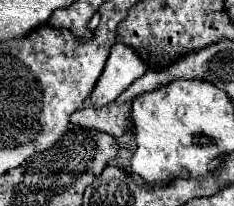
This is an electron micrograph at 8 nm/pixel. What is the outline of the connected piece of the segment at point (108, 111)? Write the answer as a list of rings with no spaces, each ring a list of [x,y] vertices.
[[[111,102],[103,108],[81,108],[71,116],[73,124],[85,126],[85,128],[103,128],[107,134],[119,138],[123,134],[123,122],[127,120],[131,110],[131,102],[119,104]]]

